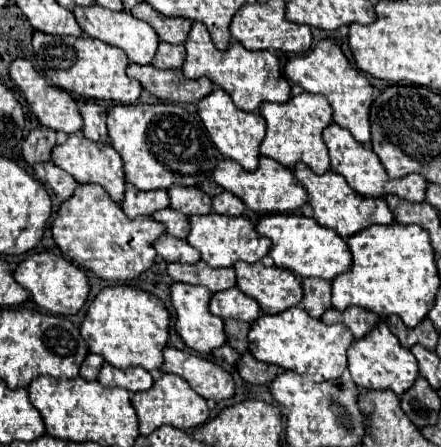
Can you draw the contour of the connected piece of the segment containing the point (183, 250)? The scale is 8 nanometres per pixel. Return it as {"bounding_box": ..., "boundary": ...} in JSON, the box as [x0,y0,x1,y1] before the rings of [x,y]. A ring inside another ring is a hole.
{"bounding_box":[154,233,200,263],"boundary":[[[166,233],[154,241],[154,249],[168,263],[196,263],[200,259],[200,253],[186,239],[178,239]]]}

